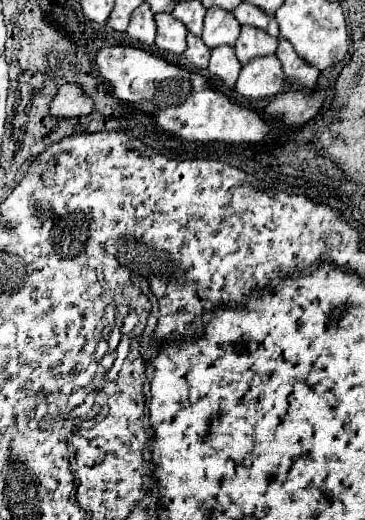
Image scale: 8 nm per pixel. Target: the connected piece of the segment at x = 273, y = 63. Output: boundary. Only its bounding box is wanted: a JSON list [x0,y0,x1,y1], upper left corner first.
[236,56,286,100]

